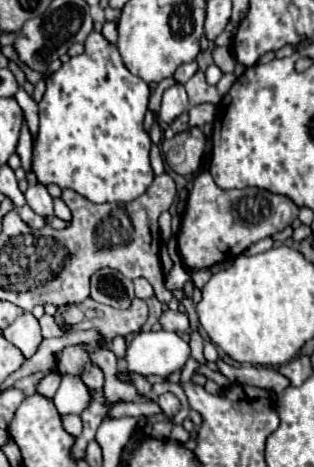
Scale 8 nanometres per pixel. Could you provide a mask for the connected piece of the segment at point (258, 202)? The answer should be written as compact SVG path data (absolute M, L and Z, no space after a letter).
M204 170L194 180L192 192L188 196L186 212L182 218L182 226L178 232L178 252L190 270L202 270L218 262L232 260L240 256L250 244L276 234L288 222L292 224L298 218L298 206L288 196L282 196L282 194L272 194L262 188L230 190L234 212L226 212L226 214L216 210L218 194L220 194L220 188L212 180L210 172Z

